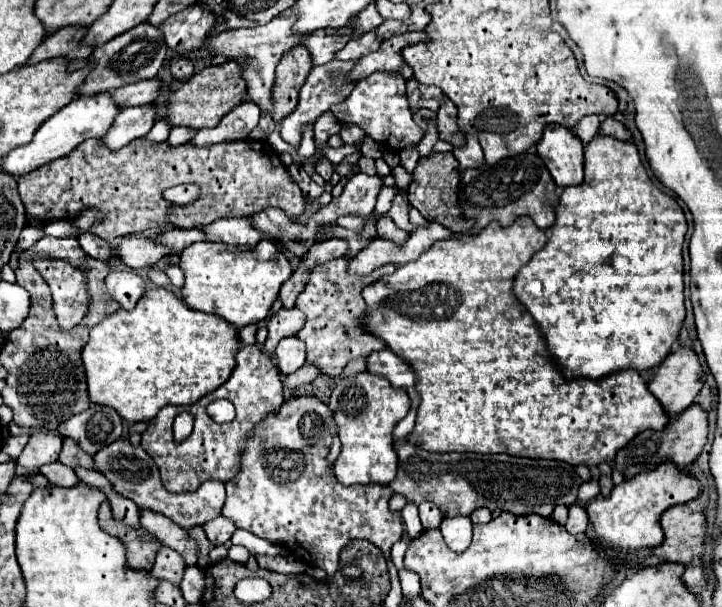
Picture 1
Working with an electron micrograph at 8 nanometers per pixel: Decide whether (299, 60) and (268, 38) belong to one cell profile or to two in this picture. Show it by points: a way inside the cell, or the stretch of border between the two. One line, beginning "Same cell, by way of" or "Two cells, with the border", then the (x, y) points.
Two cells, with the border (262, 112), (271, 114), (274, 111), (272, 92), (276, 79), (277, 65), (281, 62), (283, 55), (286, 55), (289, 51), (302, 44)

